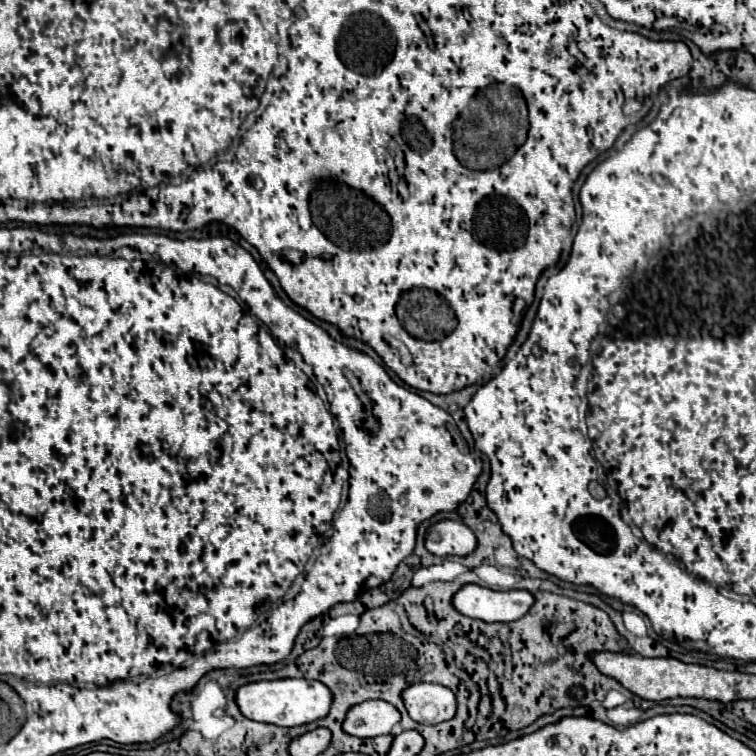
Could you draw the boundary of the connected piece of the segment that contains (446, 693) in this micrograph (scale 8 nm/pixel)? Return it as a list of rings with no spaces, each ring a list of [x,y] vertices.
[[[418,682],[402,692],[402,702],[410,718],[418,724],[440,724],[456,714],[456,698],[452,690],[440,684]]]

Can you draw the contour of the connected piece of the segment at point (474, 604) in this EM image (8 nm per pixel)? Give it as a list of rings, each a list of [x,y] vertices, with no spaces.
[[[466,584],[452,596],[452,606],[482,622],[512,622],[524,616],[534,598],[524,590],[492,590],[478,584]]]

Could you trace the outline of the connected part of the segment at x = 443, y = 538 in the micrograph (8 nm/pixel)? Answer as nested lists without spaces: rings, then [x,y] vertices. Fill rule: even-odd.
[[[440,520],[432,528],[438,534],[438,540],[426,540],[426,550],[434,556],[466,556],[476,548],[474,532],[462,522]]]

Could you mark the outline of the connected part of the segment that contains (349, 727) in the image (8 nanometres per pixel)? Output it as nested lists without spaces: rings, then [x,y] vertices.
[[[366,700],[354,704],[342,722],[342,730],[350,736],[372,738],[380,734],[390,734],[400,722],[400,712],[384,700]]]

